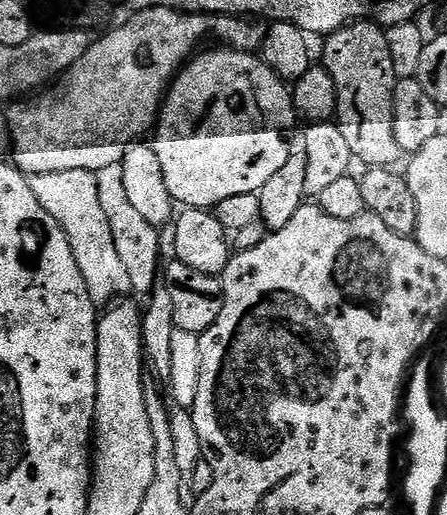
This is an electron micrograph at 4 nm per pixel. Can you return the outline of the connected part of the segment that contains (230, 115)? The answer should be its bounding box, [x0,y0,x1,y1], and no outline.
[154,49,294,209]

